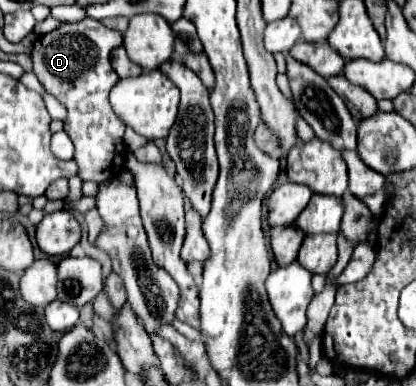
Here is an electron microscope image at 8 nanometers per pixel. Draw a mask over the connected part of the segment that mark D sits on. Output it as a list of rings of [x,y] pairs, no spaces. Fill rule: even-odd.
[[[85,17],[79,23],[67,23],[33,43],[33,73],[47,93],[55,95],[67,107],[65,133],[75,145],[75,163],[83,181],[111,181],[125,165],[125,125],[109,103],[109,91],[119,81],[111,67],[111,51],[123,43],[119,31],[107,29],[103,23]]]

